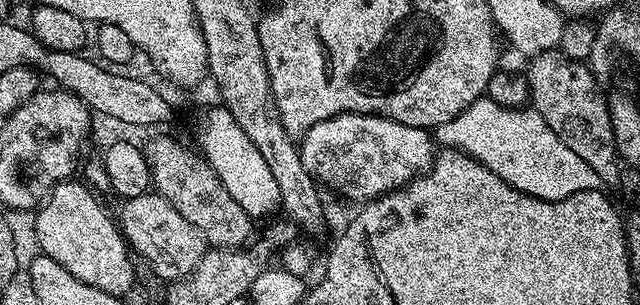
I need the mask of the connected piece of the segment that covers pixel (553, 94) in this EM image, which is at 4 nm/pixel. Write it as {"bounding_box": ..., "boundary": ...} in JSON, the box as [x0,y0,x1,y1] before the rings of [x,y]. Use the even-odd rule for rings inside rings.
{"bounding_box":[527,52,621,188],"boundary":[[[542,52],[530,61],[527,71],[530,103],[556,136],[600,175],[602,185],[615,188],[621,182],[621,164],[608,99],[599,88],[598,77],[584,61],[571,60],[560,52]]]}

